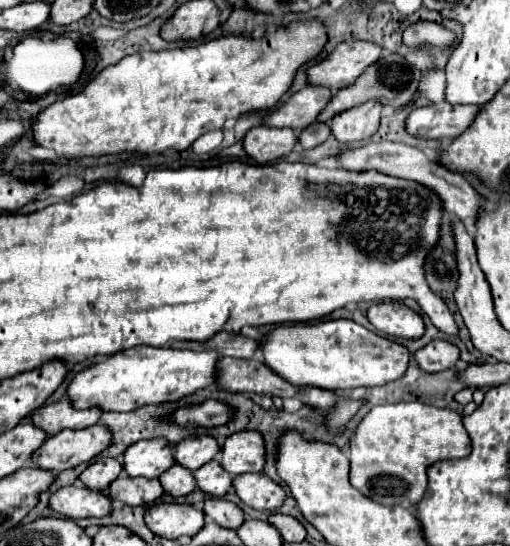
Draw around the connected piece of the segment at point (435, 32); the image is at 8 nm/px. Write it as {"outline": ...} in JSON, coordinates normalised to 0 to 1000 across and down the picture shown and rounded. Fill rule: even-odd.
{"outline":[[[818,40],[790,59],[790,77],[802,88],[822,88],[829,81],[849,81],[869,88],[869,84],[884,84],[888,73],[892,73],[892,62],[853,40]]]}

